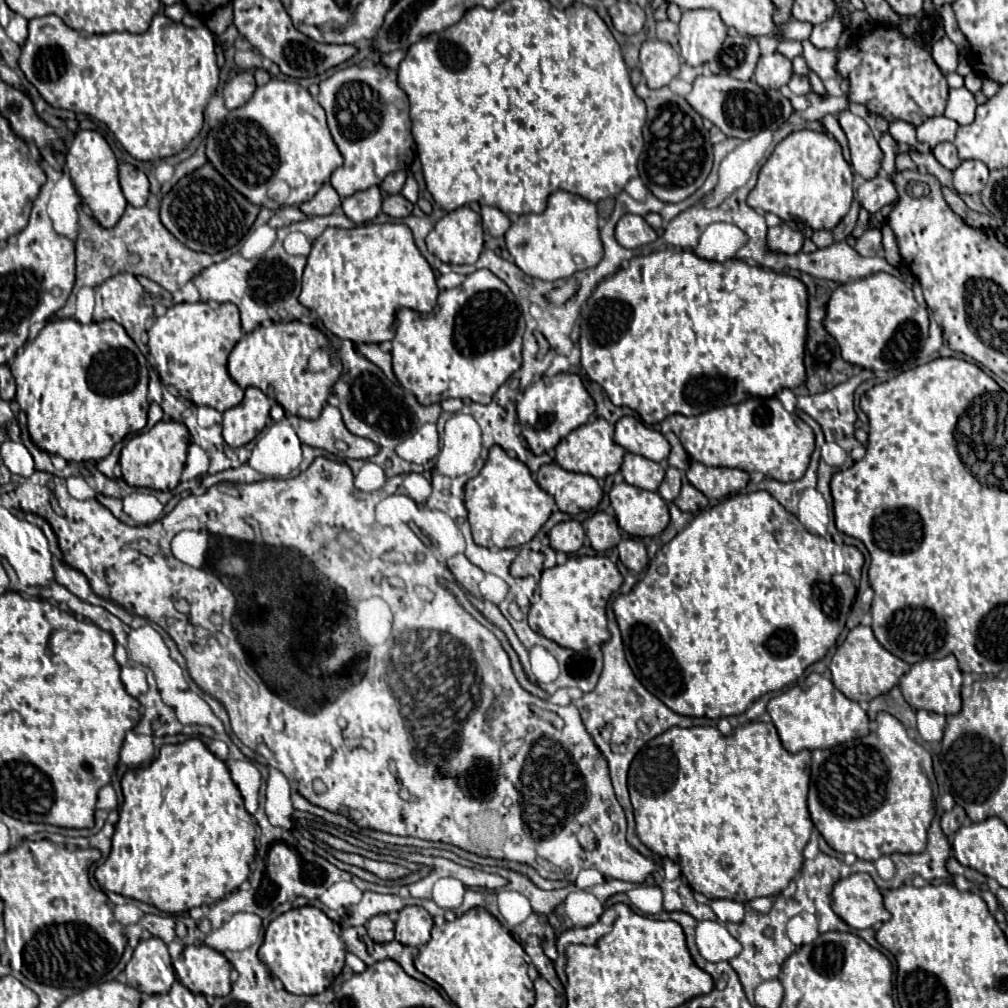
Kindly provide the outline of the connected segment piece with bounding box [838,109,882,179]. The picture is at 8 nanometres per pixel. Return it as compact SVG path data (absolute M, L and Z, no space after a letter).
M844 109L844 113L838 113L838 123L848 137L854 171L864 179L876 177L880 171L882 151L878 147L878 139L874 137L870 125L862 117L854 115L850 109Z

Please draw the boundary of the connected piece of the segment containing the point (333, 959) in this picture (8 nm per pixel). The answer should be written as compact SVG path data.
M306 905L290 909L268 925L258 957L268 965L272 975L276 975L284 983L286 991L294 995L322 993L342 971L346 955L344 943L332 927L332 921L318 907Z

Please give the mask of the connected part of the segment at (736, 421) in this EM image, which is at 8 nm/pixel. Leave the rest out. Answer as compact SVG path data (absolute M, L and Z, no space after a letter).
M748 397L738 405L716 407L696 417L670 415L668 421L672 425L672 431L682 441L684 449L694 461L700 461L710 467L734 467L748 473L760 471L764 475L770 475L770 479L782 483L798 481L804 475L810 463L810 455L814 451L814 431L796 413L788 413L778 397Z

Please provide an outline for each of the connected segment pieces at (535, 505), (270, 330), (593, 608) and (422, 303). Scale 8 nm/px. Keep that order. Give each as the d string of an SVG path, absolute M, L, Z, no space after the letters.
M498 445L490 449L482 471L464 485L464 503L476 545L488 549L520 547L532 541L532 537L548 521L555 508L552 495L536 485L530 469L522 461L508 457Z
M290 321L272 323L246 333L228 357L228 373L242 389L258 387L282 405L284 411L302 419L316 419L342 374L342 363L322 331L314 325Z
M568 557L564 565L556 565L542 573L538 583L540 601L530 607L528 625L536 633L566 649L582 651L590 649L592 645L602 645L610 639L606 603L620 585L622 575L608 557Z
M366 223L352 229L328 227L314 243L302 277L300 303L314 311L324 327L352 343L382 343L394 337L394 311L408 307L418 313L432 313L438 297L436 277L428 261L414 245L412 231L404 223Z

